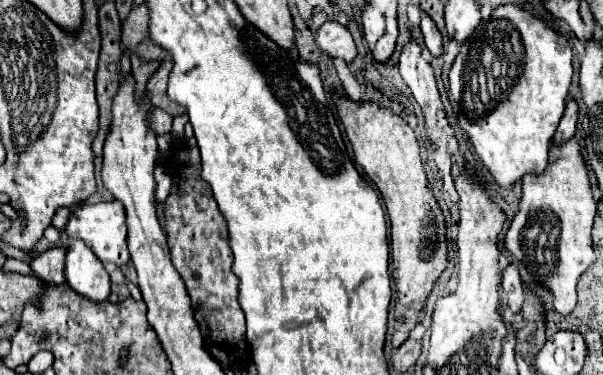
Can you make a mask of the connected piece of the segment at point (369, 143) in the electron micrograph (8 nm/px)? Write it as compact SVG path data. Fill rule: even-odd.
M334 95L338 115L352 143L356 163L376 183L390 217L392 267L396 279L396 331L392 345L400 347L418 323L418 315L430 295L436 279L448 263L446 221L434 193L428 187L420 157L420 145L410 125L390 109L372 101L352 101L346 95Z

